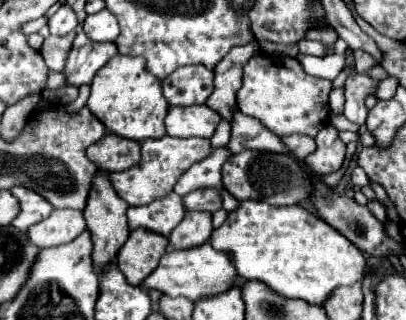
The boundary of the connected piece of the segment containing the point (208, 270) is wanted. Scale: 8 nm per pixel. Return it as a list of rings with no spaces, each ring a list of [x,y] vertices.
[[[209,243],[199,245],[197,249],[183,249],[183,251],[167,251],[161,257],[159,267],[153,271],[153,275],[149,275],[143,285],[147,289],[157,289],[169,297],[187,297],[189,301],[199,301],[199,299],[207,299],[207,297],[215,297],[221,295],[229,289],[233,289],[237,285],[237,269],[233,265],[233,261],[229,259],[229,253],[221,253],[215,251]]]

